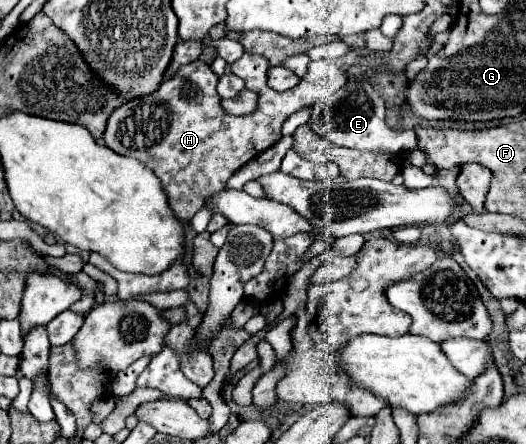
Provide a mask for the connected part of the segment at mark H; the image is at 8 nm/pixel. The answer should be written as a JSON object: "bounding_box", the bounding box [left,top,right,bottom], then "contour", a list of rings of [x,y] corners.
{"bounding_box":[104,53,348,223],"contour":[[[244,53],[240,59],[231,64],[231,69],[234,74],[243,79],[246,89],[258,91],[258,95],[260,95],[258,109],[252,115],[230,117],[222,109],[220,95],[216,93],[218,75],[210,69],[208,63],[198,59],[198,61],[192,61],[190,65],[182,65],[180,71],[176,71],[174,77],[166,79],[154,95],[128,101],[126,105],[118,107],[106,121],[106,131],[104,131],[106,147],[110,147],[118,155],[134,157],[140,163],[144,163],[148,169],[152,169],[154,175],[162,181],[162,187],[170,199],[170,209],[176,213],[176,217],[180,221],[186,221],[186,223],[204,207],[204,201],[210,195],[214,195],[226,187],[226,181],[242,165],[246,165],[250,159],[254,159],[256,155],[260,155],[262,151],[272,147],[282,137],[282,125],[292,113],[296,113],[304,107],[312,107],[314,103],[318,103],[324,97],[330,97],[334,91],[338,91],[348,81],[346,73],[338,65],[334,65],[330,59],[310,61],[306,77],[302,77],[294,89],[288,89],[284,93],[276,93],[274,89],[270,89],[266,85],[266,71],[270,69],[270,63],[266,63],[266,59],[262,59],[260,55]]]}

